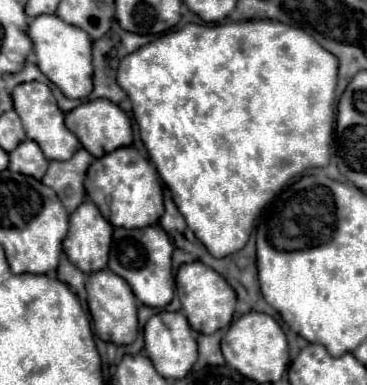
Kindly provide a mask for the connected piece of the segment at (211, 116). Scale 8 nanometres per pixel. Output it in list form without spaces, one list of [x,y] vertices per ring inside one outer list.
[[[258,19],[258,21],[242,21],[236,23],[220,23],[220,25],[194,25],[188,23],[182,29],[164,33],[162,37],[154,39],[152,43],[140,47],[138,51],[126,55],[118,67],[118,85],[128,93],[132,101],[132,111],[140,129],[140,137],[148,149],[150,161],[158,169],[162,181],[172,191],[172,199],[186,219],[186,225],[194,231],[194,235],[206,245],[212,257],[226,257],[240,251],[252,231],[252,225],[260,211],[274,199],[274,195],[296,175],[302,175],[308,167],[326,167],[331,156],[330,143],[306,143],[306,131],[334,131],[336,110],[334,91],[336,91],[336,73],[338,73],[338,59],[326,51],[312,35],[302,29],[290,27],[280,21],[272,19]]]

